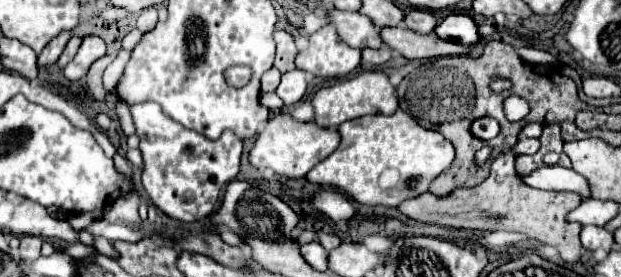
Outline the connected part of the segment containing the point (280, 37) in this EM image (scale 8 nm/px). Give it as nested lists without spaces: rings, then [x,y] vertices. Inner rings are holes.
[[[274,32],[274,40],[278,44],[276,48],[276,60],[274,60],[274,66],[280,70],[280,72],[290,72],[294,70],[294,58],[298,54],[298,48],[294,44],[294,38],[288,34],[288,32]]]

